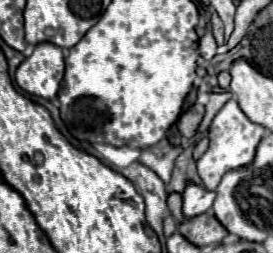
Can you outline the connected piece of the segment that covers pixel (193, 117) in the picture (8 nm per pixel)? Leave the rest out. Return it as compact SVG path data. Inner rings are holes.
M198 98L198 102L196 102L188 112L184 112L182 118L178 120L178 130L180 130L180 134L186 136L186 138L192 138L192 136L196 134L198 126L200 126L202 118L204 118L204 100Z

